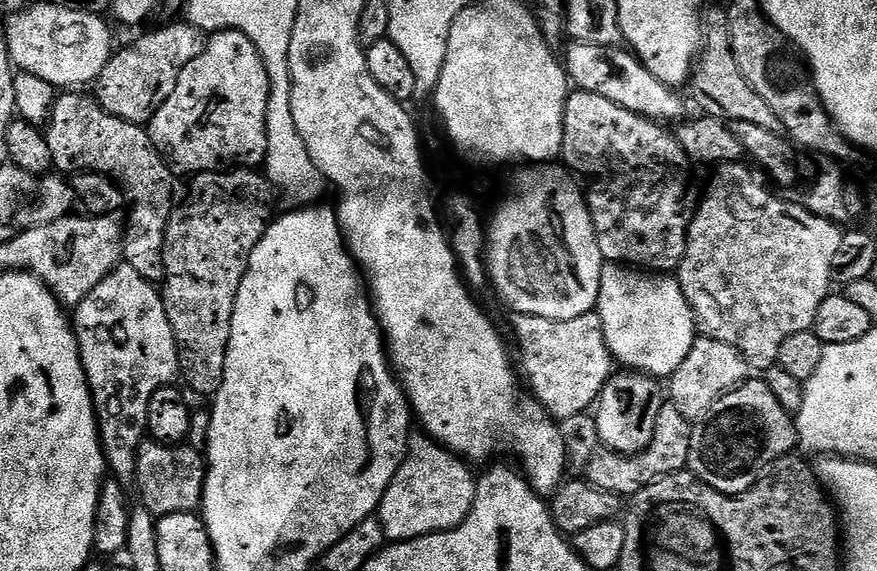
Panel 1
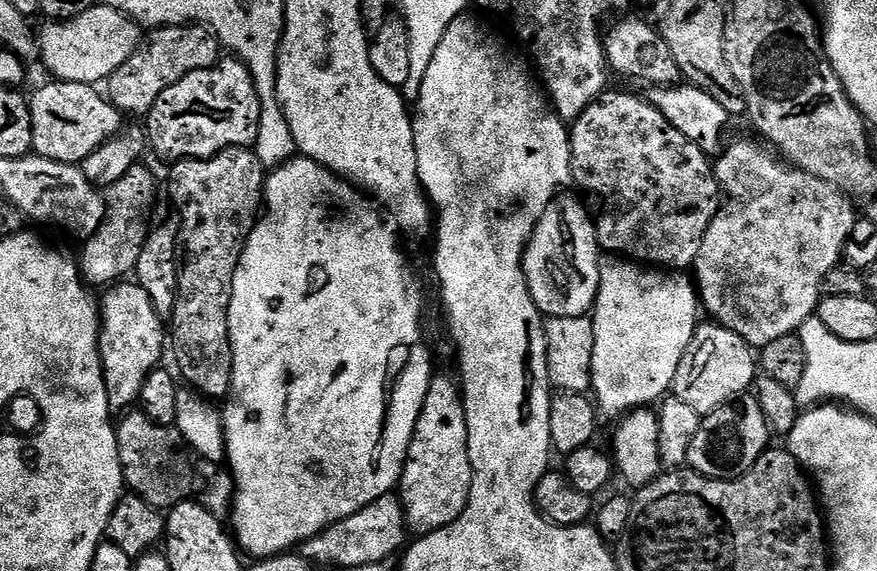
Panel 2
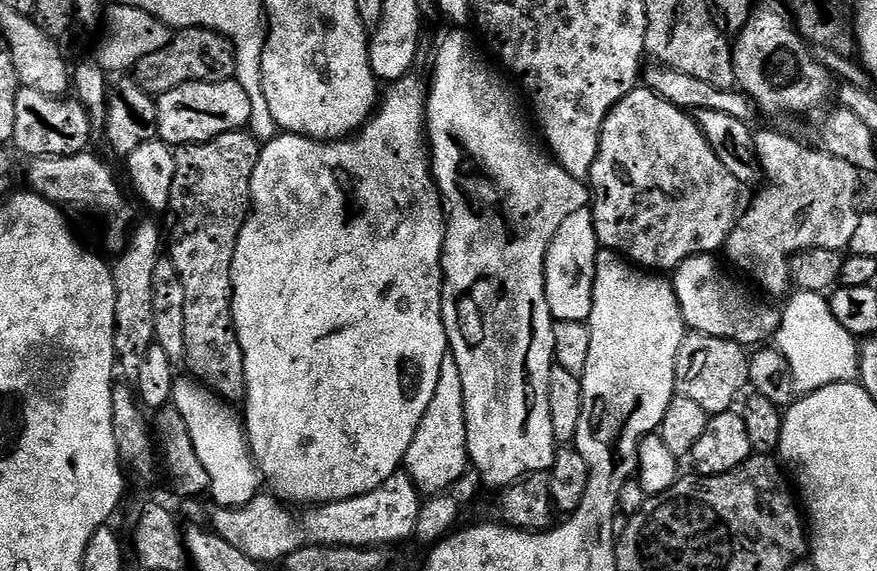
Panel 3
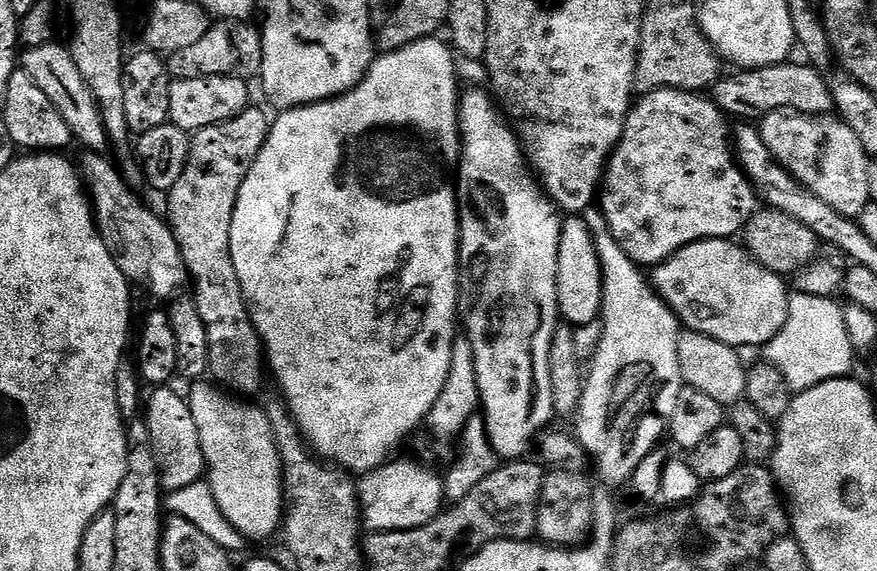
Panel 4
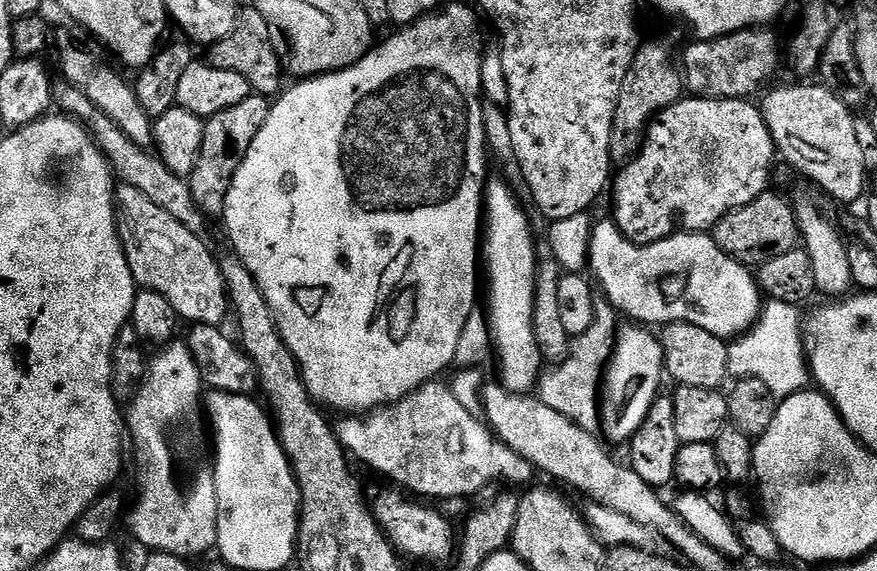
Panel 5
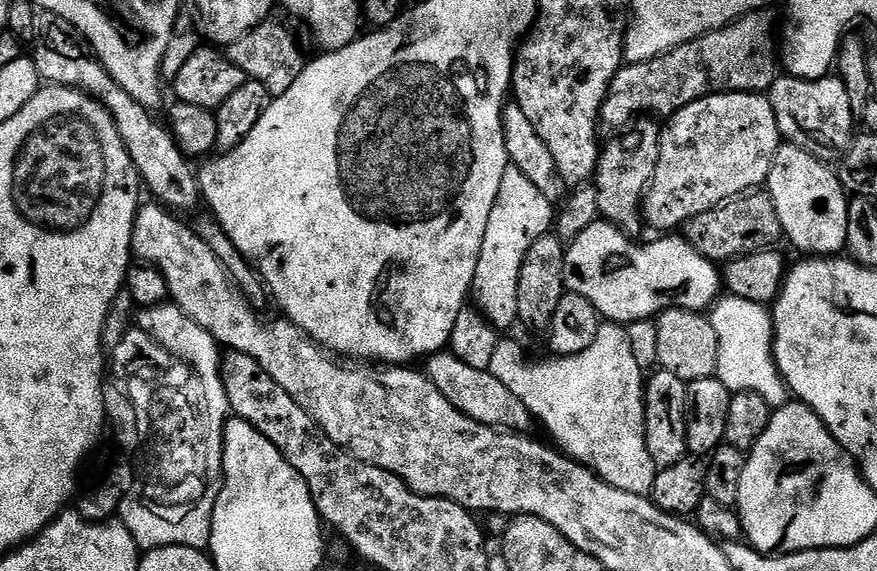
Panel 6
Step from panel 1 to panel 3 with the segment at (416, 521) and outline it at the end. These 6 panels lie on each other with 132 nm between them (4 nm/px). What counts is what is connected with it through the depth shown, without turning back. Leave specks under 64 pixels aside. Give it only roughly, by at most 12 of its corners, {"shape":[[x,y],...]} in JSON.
{"shape":[[442,358],[403,467],[425,497],[470,472],[462,374]]}

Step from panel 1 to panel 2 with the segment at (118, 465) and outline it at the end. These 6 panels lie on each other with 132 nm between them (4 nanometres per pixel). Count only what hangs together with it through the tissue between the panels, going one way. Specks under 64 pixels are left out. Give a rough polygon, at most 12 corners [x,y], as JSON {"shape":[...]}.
{"shape":[[117,282],[98,304],[108,407],[124,414],[161,367],[166,324]]}

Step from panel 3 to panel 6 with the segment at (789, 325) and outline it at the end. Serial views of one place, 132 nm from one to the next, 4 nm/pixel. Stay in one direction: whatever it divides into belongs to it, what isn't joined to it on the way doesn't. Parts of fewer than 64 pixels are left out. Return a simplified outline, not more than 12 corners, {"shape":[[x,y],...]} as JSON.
{"shape":[[724,294],[710,309],[716,379],[775,410],[789,403],[765,305]]}

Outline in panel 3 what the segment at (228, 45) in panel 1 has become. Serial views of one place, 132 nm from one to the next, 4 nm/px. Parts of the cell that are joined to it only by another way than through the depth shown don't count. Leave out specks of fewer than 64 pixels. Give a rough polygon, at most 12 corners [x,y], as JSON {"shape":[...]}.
{"shape":[[236,79],[183,84],[156,101],[164,143],[248,128]]}

